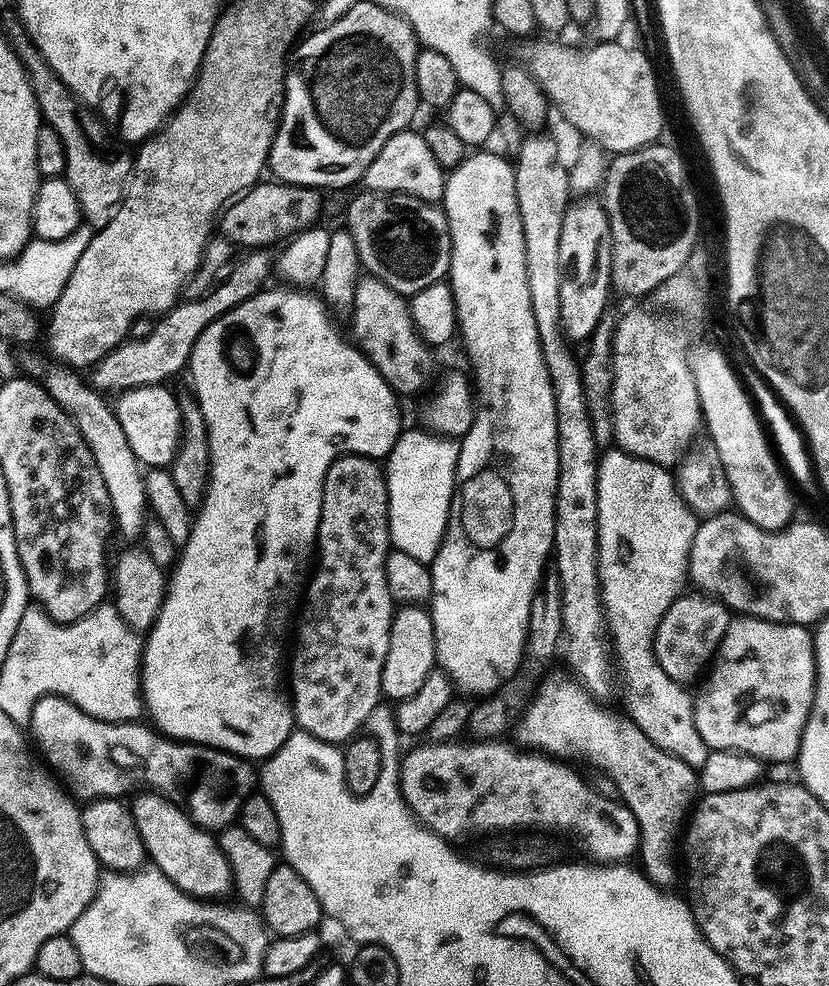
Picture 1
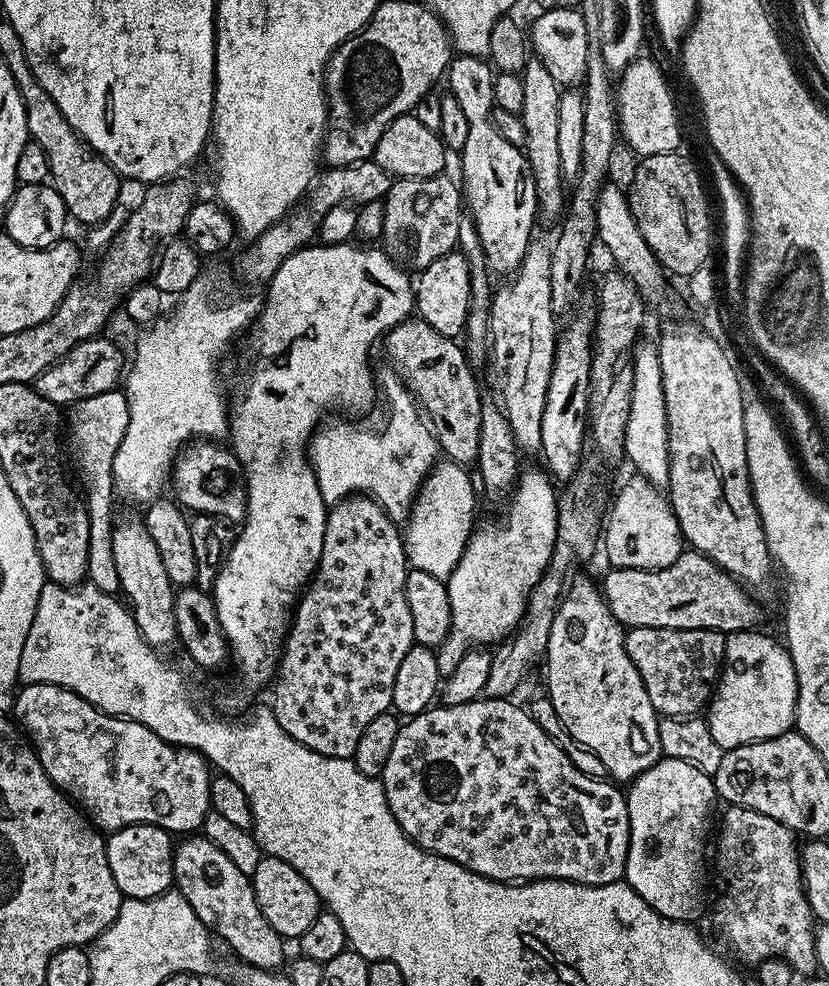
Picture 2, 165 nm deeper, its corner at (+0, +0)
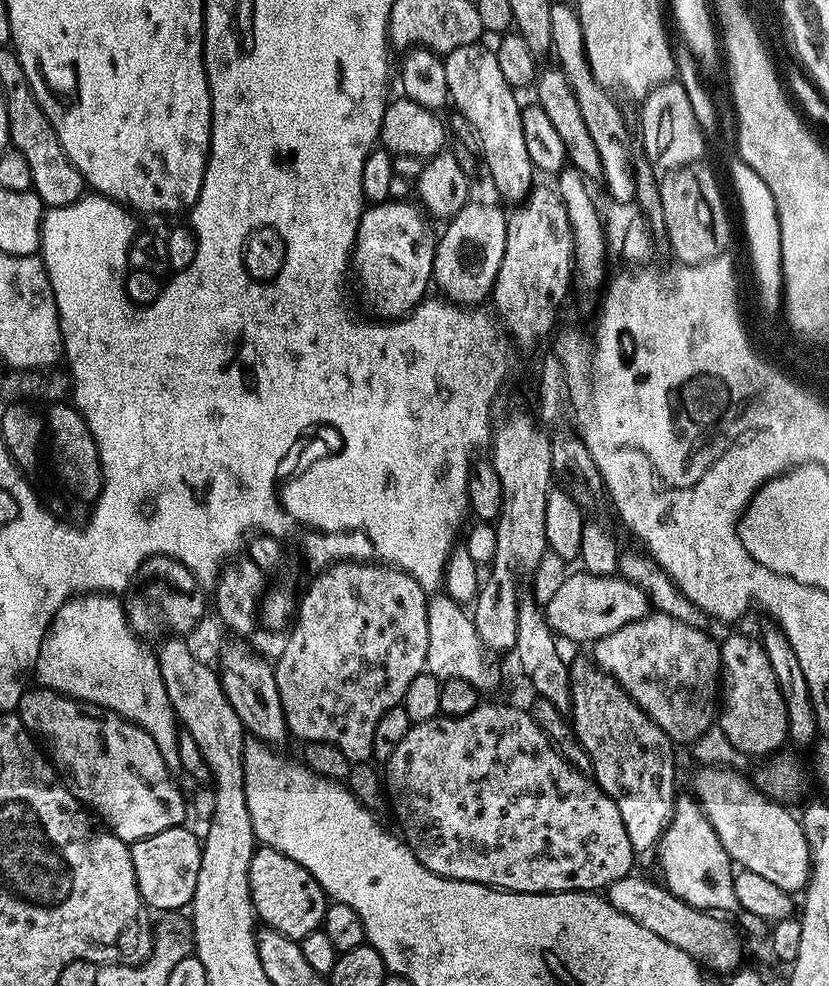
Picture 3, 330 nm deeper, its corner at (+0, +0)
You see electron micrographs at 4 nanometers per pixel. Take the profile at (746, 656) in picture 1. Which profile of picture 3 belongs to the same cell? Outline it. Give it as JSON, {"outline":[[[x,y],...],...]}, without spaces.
{"outline":[[[755,635],[726,637],[720,644],[720,662],[723,708],[718,727],[734,742],[736,749],[749,758],[767,758],[779,753],[788,740],[786,706],[774,670],[770,670],[770,658],[766,658],[759,639]]]}

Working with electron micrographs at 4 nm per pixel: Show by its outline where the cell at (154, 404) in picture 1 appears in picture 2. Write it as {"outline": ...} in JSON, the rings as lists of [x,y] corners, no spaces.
{"outline":[[[198,440],[187,445],[174,462],[172,472],[172,487],[174,486],[174,498],[178,504],[194,514],[209,514],[219,519],[224,519],[230,524],[240,524],[244,521],[247,512],[247,491],[243,475],[243,465],[227,447],[220,447],[210,440]]]}

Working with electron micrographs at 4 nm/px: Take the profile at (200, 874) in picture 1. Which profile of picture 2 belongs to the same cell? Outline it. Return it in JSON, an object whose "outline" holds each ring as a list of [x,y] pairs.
{"outline":[[[192,834],[181,840],[184,841],[175,845],[175,891],[182,893],[204,927],[215,935],[217,932],[240,955],[237,957],[243,963],[255,968],[279,969],[279,964],[285,963],[286,940],[266,922],[266,914],[262,914],[262,906],[258,906],[258,898],[254,898],[250,877],[238,870],[226,853],[203,834]]]}

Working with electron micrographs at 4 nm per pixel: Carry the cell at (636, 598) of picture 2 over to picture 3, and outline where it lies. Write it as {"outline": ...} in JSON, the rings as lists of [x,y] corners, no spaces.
{"outline":[[[585,570],[577,571],[570,573],[553,590],[552,597],[546,603],[548,625],[557,637],[595,642],[606,634],[614,634],[614,630],[622,630],[622,626],[649,615],[648,595],[638,586],[634,586],[634,582],[619,574],[599,576]]]}

